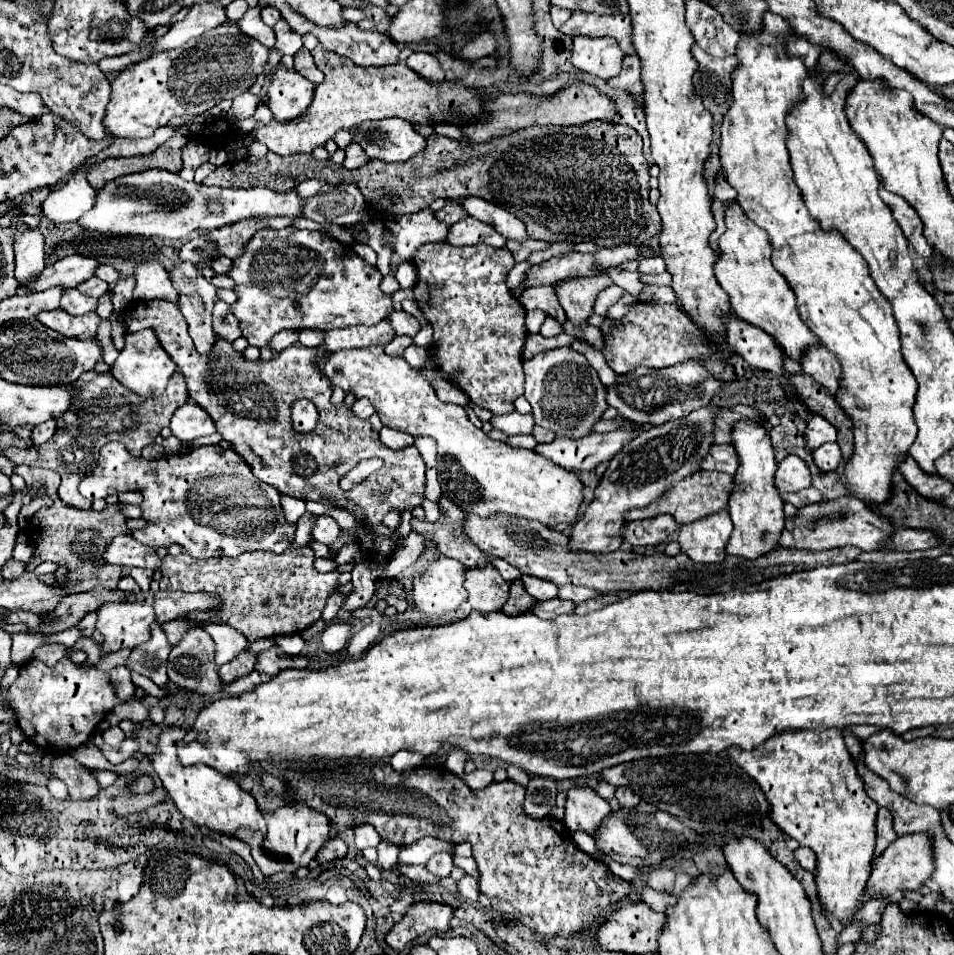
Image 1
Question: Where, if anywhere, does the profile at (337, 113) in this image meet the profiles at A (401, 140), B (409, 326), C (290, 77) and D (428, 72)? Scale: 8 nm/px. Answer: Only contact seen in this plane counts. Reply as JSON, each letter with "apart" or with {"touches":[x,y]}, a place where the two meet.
{"A":{"touches":[382,119]},"B":"apart","C":{"touches":[300,113]},"D":{"touches":[421,75]}}

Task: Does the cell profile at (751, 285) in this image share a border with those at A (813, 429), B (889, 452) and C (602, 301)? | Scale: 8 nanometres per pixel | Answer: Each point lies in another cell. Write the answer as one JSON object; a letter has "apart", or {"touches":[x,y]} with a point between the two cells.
{"A":"apart","B":{"touches":[779,271]},"C":"apart"}

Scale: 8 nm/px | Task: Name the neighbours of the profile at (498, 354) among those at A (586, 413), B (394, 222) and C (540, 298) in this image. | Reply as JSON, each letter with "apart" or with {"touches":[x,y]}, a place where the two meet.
{"A":{"touches":[524,377]},"B":{"touches":[423,245]},"C":{"touches":[522,305]}}

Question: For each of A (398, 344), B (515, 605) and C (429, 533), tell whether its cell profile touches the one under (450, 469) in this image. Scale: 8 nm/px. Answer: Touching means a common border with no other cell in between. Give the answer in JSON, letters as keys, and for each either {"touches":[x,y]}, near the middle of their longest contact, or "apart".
{"A":{"touches":[390,353]},"B":"apart","C":{"touches":[454,503]}}

